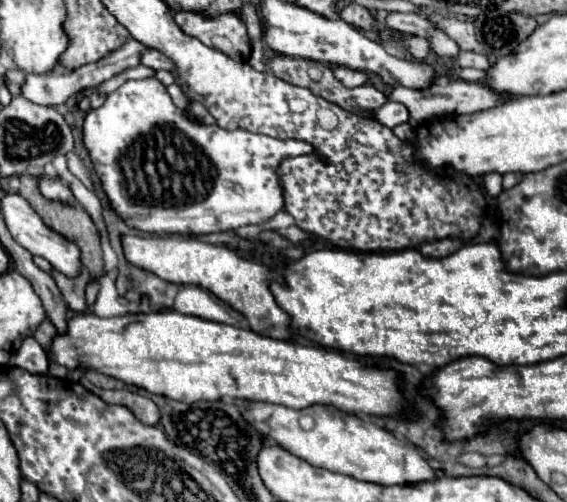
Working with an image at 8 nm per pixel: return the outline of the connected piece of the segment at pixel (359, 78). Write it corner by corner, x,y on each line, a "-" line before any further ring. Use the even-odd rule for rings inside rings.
336,66
334,68
334,76
344,84
344,86
362,86
368,82
368,72
358,72
358,70
350,70
346,66

